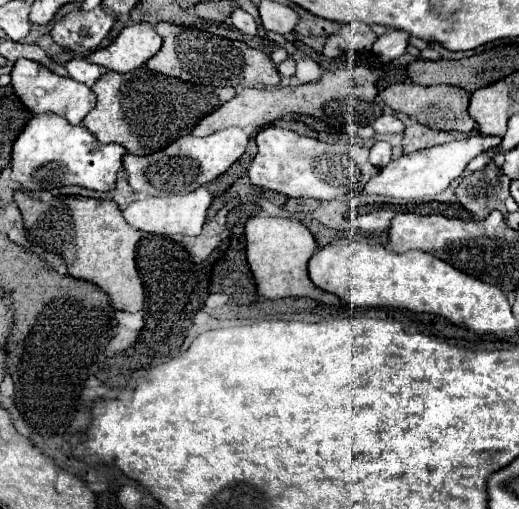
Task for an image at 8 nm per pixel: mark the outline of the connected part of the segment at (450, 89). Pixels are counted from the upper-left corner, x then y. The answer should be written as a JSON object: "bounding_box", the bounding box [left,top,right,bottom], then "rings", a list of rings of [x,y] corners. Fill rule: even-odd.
{"bounding_box":[380,82,476,132],"rings":[[[396,82],[380,92],[380,98],[394,110],[404,112],[416,118],[420,124],[426,124],[436,130],[458,130],[470,132],[476,128],[476,122],[468,114],[470,94],[458,86],[418,86],[412,82]],[[430,114],[446,114],[446,116],[430,116]]]}

